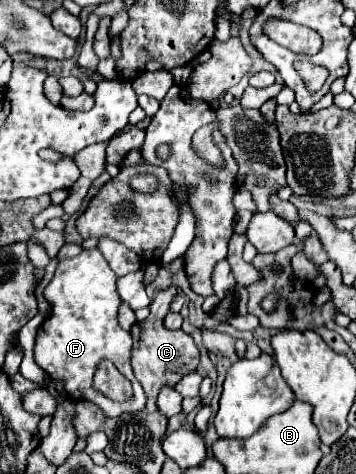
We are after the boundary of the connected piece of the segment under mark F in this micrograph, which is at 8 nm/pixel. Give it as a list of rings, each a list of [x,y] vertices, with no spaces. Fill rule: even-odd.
[[[99,248],[83,250],[75,258],[61,260],[53,280],[45,286],[43,296],[51,304],[51,314],[37,330],[37,340],[33,348],[33,360],[51,380],[57,380],[65,386],[65,392],[71,400],[89,400],[107,418],[117,418],[121,414],[135,414],[145,408],[145,394],[137,382],[131,368],[131,334],[125,332],[117,322],[117,312],[121,306],[119,292],[115,290],[117,276],[105,262]],[[101,360],[111,360],[115,368],[133,384],[133,398],[117,404],[107,400],[103,394],[93,390],[93,376]]]

